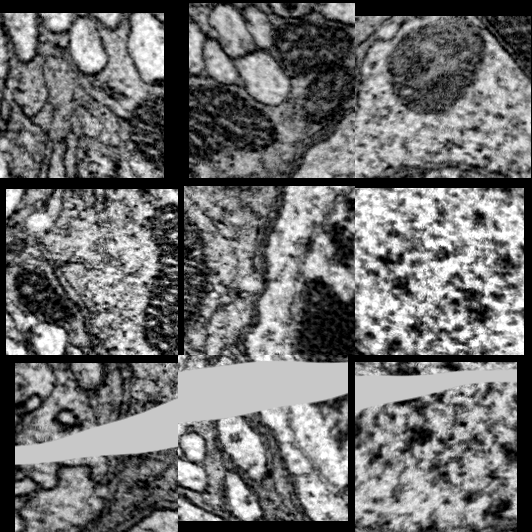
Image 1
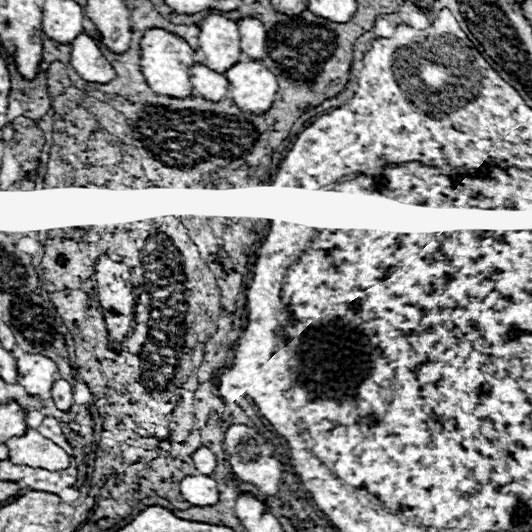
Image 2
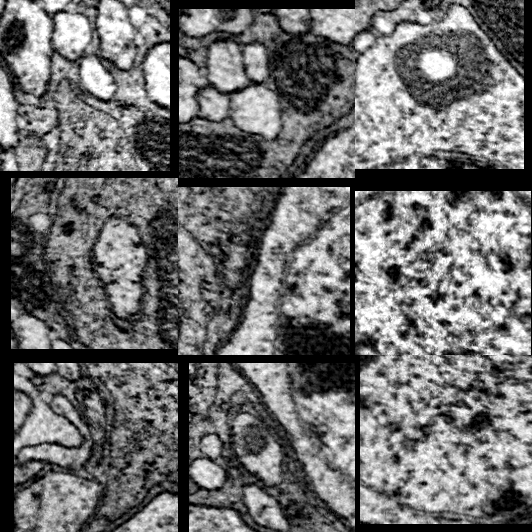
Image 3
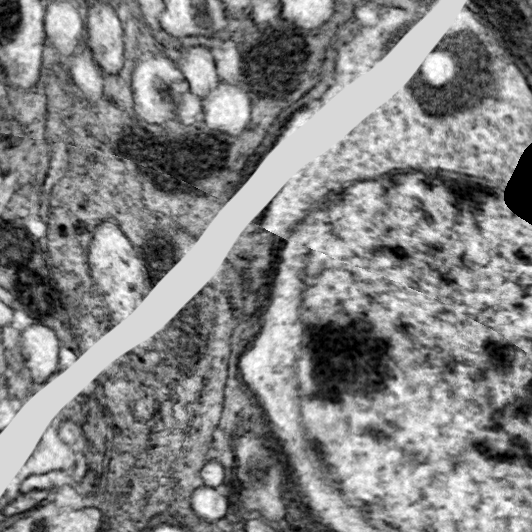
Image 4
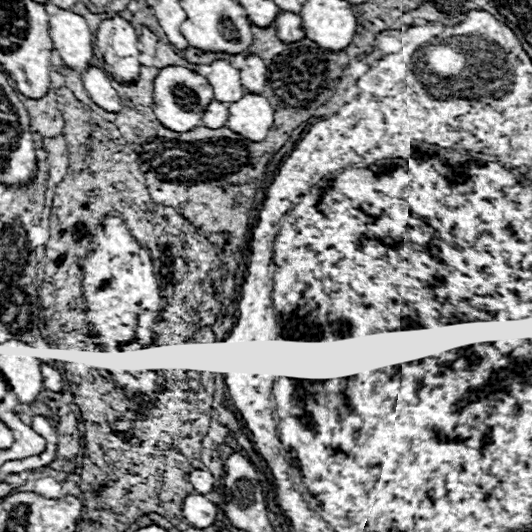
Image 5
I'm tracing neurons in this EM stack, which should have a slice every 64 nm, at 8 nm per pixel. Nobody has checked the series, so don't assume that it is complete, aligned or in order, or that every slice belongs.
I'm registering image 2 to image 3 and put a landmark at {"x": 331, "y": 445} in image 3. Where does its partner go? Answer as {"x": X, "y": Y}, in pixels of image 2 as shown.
{"x": 329, "y": 455}

